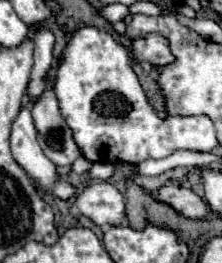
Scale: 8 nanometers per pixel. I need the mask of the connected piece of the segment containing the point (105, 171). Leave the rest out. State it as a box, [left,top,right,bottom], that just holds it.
[89,164,115,182]

